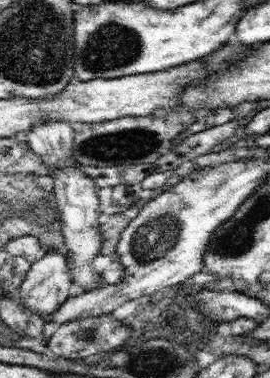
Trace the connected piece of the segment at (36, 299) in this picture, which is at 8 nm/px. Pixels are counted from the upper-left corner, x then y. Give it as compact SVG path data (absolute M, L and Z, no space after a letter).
M49 251L39 261L35 261L21 282L20 296L23 308L47 319L53 311L60 309L69 300L69 287L73 282L71 270L67 266L67 258L60 251Z

